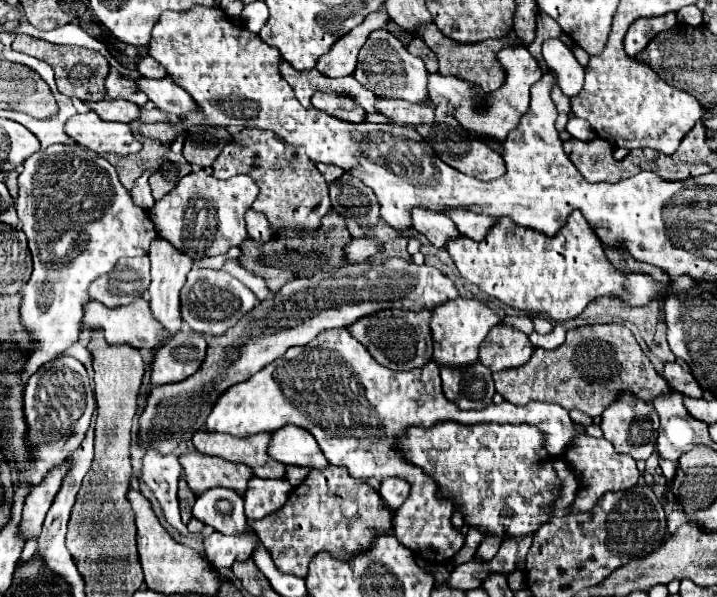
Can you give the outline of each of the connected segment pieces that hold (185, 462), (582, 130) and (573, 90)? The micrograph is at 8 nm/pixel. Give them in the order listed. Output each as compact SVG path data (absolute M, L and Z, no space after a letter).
M195 448L187 450L181 456L181 466L187 484L195 494L201 494L215 486L223 486L243 496L249 480L255 476L247 464L233 464L221 458L205 456Z
M577 117L569 119L566 125L566 131L569 132L572 137L585 142L593 140L593 138L597 136L586 120Z
M559 38L545 40L545 44L543 44L543 58L545 58L547 66L557 72L561 90L569 98L579 94L579 90L583 88L585 68L577 62L573 52Z

